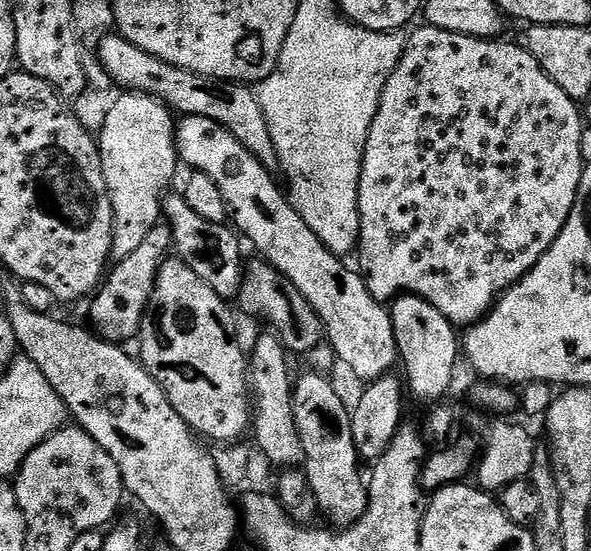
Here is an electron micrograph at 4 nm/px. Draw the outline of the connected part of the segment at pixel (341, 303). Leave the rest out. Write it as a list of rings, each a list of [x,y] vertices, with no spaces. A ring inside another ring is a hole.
[[[204,116],[183,117],[175,129],[174,144],[178,147],[178,157],[183,167],[190,166],[186,168],[204,172],[204,176],[212,176],[212,180],[216,180],[226,206],[230,209],[229,221],[233,229],[247,243],[250,241],[262,253],[259,255],[271,266],[275,266],[297,288],[300,296],[304,296],[304,300],[312,304],[312,308],[316,308],[316,316],[320,316],[322,321],[325,341],[328,346],[330,342],[335,356],[358,378],[373,380],[387,377],[391,373],[390,369],[399,365],[396,336],[389,309],[376,301],[372,292],[368,292],[365,277],[357,269],[349,270],[342,263],[345,261],[339,255],[333,254],[322,243],[320,236],[316,236],[316,232],[312,232],[312,228],[304,224],[302,217],[290,205],[287,191],[274,183],[275,175],[266,170],[264,164],[260,164],[260,160],[256,160],[256,156],[252,156],[252,152],[248,152],[248,148],[244,148],[244,144],[240,144],[236,136],[232,136],[232,132]]]

